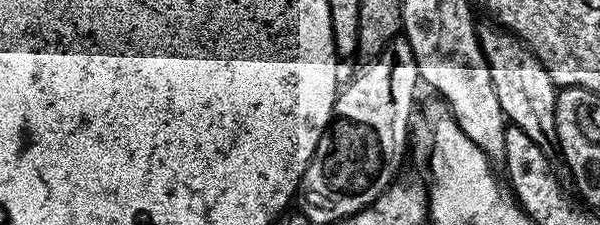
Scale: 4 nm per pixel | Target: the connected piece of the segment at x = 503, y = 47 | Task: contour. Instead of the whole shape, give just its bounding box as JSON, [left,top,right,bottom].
[480,30,558,153]

